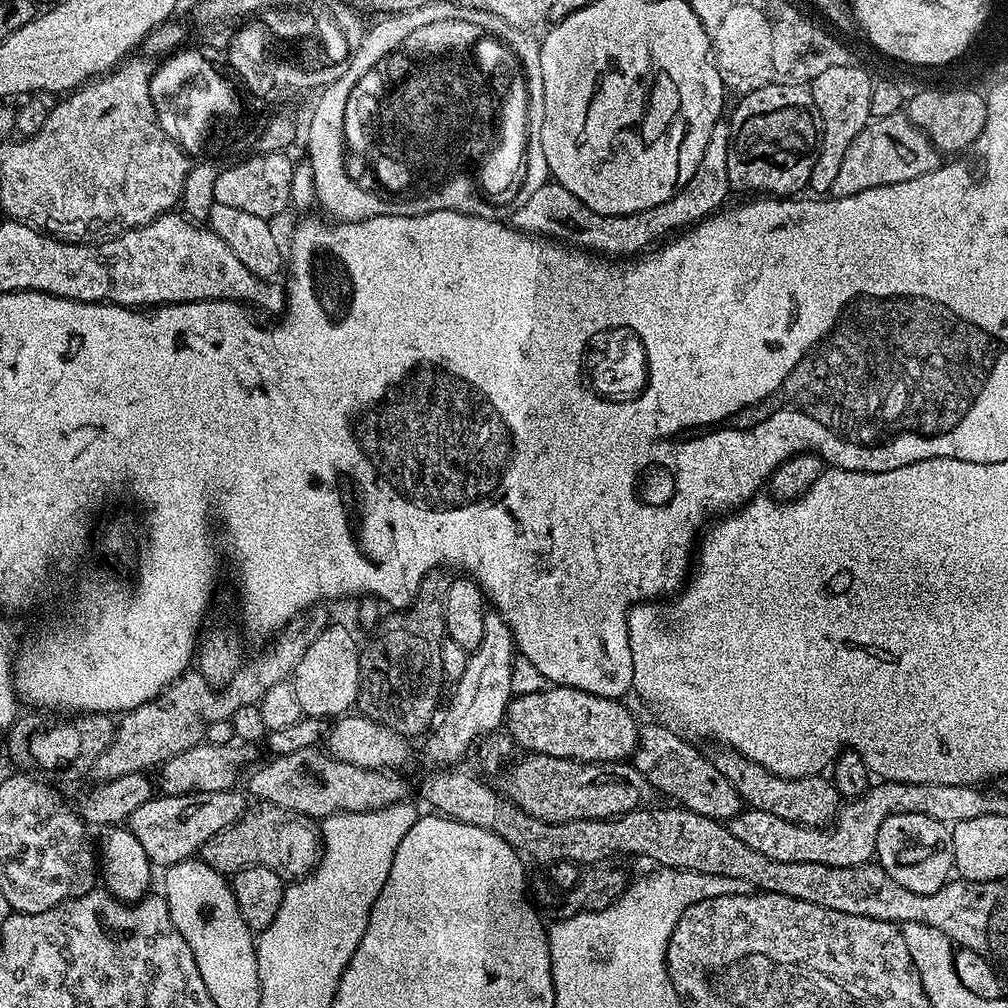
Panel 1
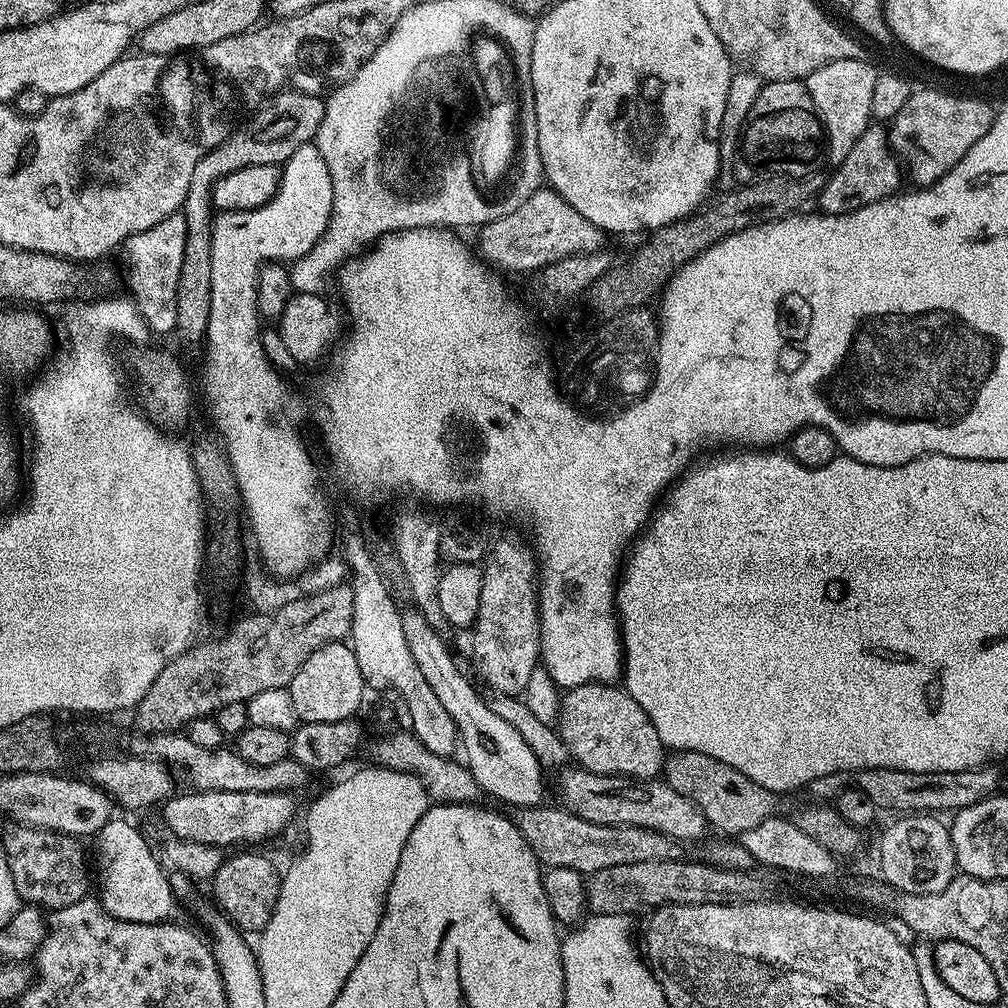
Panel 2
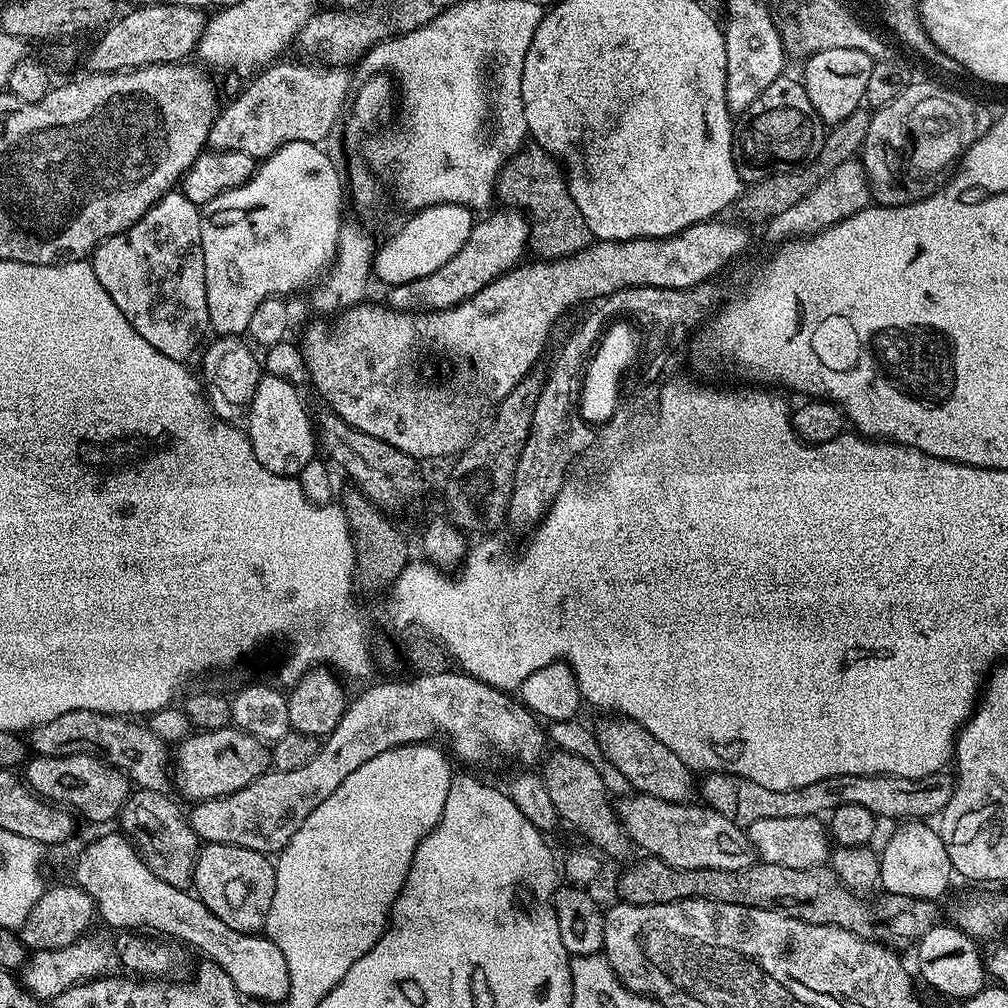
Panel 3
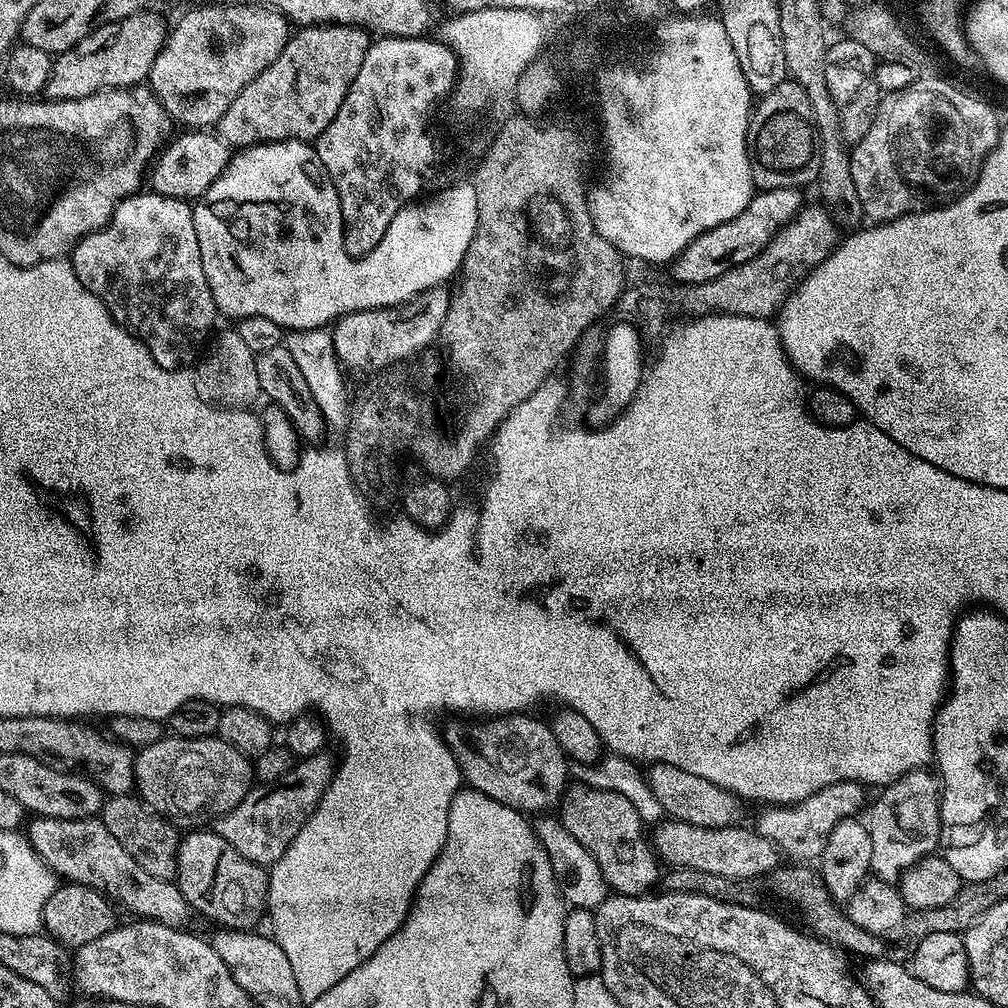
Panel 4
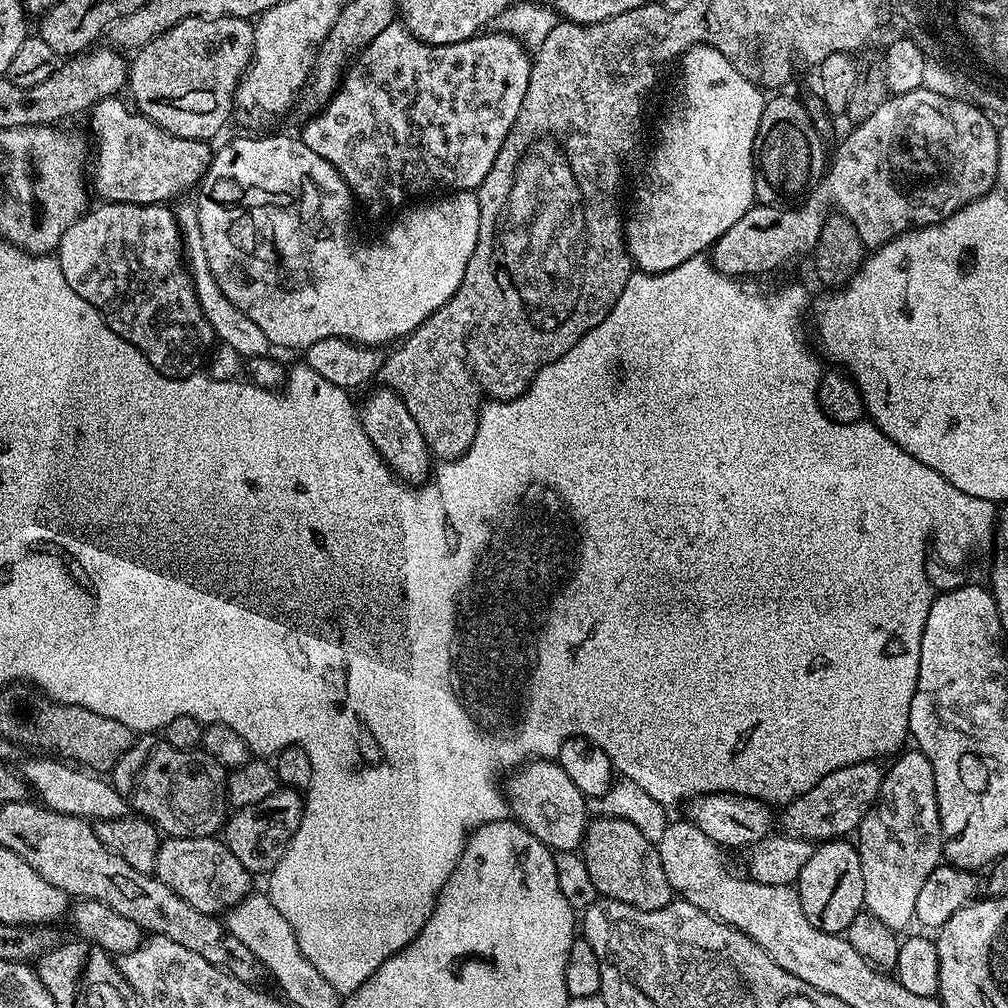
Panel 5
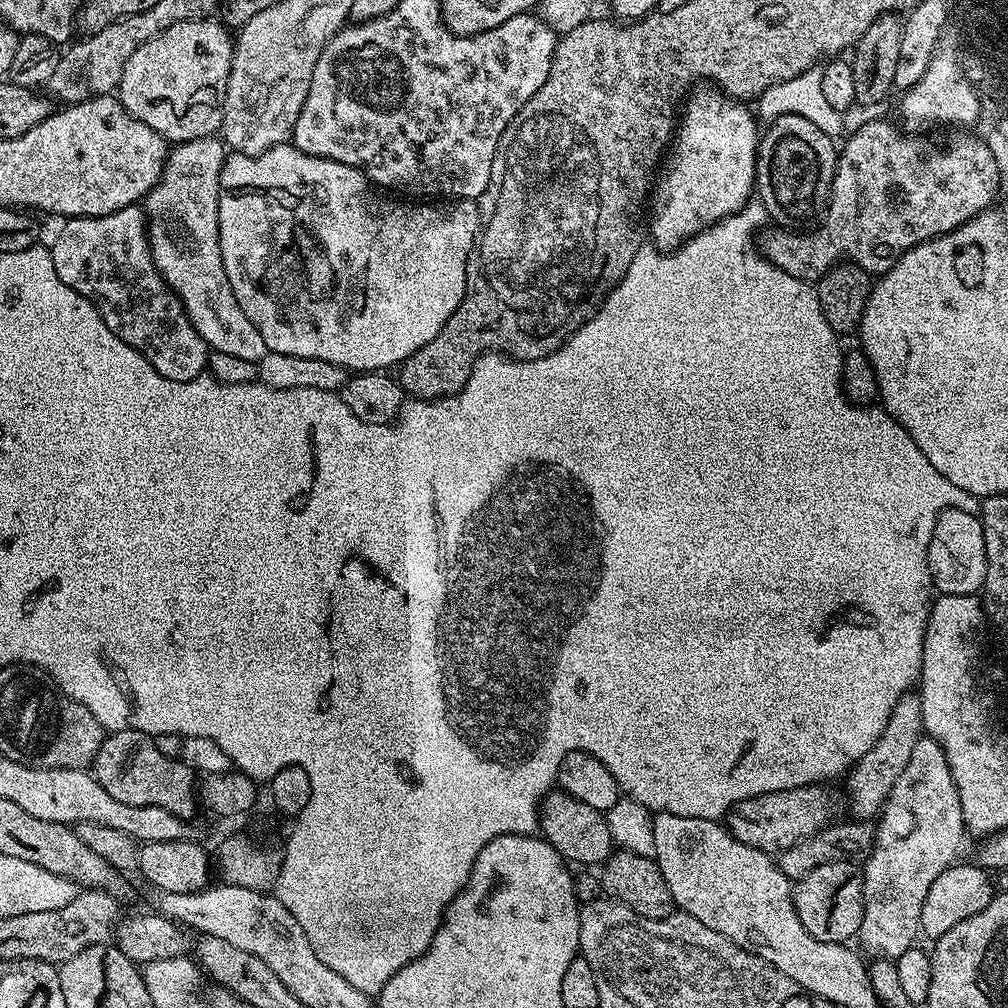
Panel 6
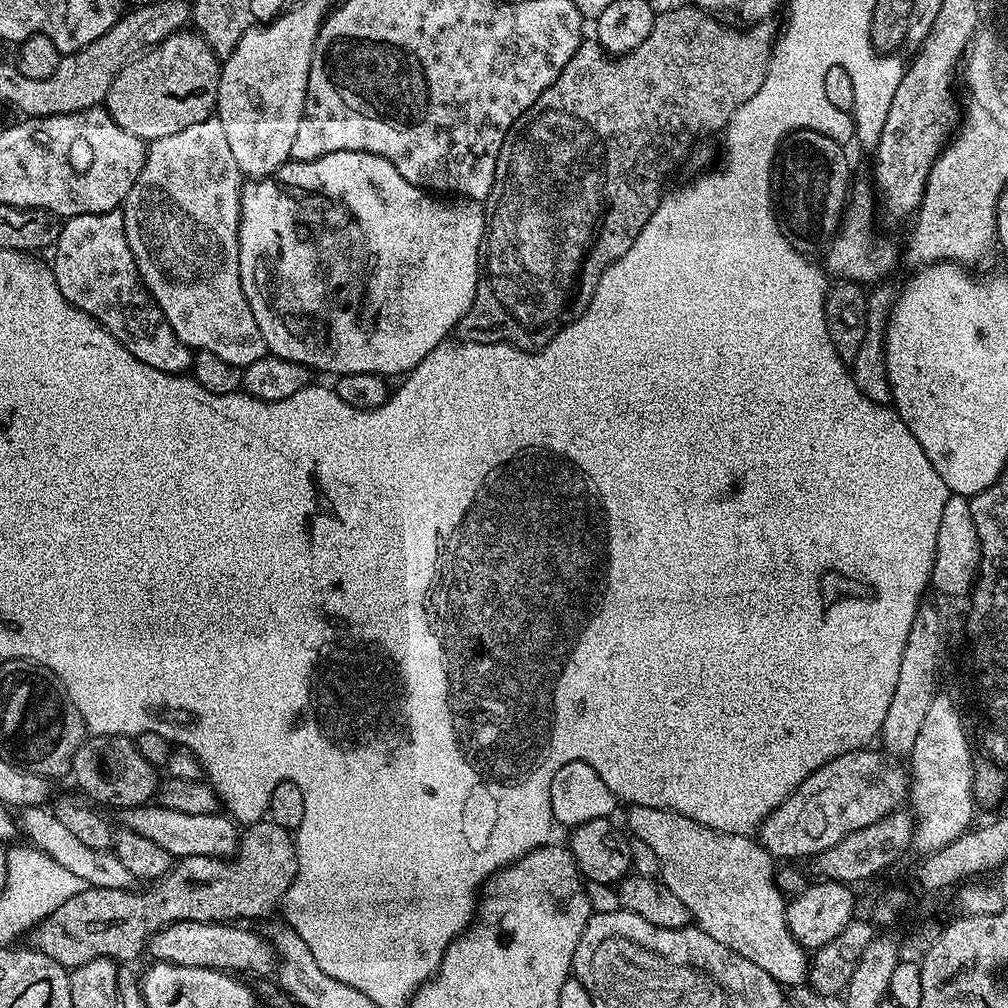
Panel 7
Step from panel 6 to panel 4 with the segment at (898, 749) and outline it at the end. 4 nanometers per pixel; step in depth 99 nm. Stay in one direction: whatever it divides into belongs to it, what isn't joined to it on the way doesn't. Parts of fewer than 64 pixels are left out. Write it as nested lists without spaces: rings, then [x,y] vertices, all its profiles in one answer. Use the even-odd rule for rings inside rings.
[[[843,780],[818,790],[810,798],[799,800],[796,804],[765,807],[765,812],[757,818],[756,824],[754,823],[755,831],[759,832],[762,838],[774,842],[774,846],[779,848],[785,857],[793,856],[796,859],[793,861],[796,862],[815,861],[824,853],[830,830],[834,830],[838,822],[853,819],[859,813],[856,811],[865,807],[864,792],[865,785],[857,784],[854,780]]]

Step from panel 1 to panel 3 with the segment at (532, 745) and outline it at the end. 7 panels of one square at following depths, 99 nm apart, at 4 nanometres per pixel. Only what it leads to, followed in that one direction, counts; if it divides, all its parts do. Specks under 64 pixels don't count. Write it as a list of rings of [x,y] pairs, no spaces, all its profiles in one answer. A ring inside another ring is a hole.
[[[612,718],[616,720],[604,720],[594,728],[596,740],[599,744],[598,752],[612,763],[616,772],[621,772],[637,793],[662,798],[666,802],[685,803],[688,796],[694,792],[694,773],[686,767],[682,758],[674,754],[674,750],[662,746],[658,738],[647,732],[638,722],[627,718]]]

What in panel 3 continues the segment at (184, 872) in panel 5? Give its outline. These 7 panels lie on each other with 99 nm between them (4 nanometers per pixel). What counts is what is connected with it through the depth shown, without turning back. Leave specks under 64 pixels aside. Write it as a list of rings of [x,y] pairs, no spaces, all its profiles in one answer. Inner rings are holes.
[[[205,843],[197,851],[196,865],[192,871],[191,887],[194,895],[201,900],[215,917],[226,922],[233,930],[260,934],[265,931],[264,923],[270,914],[270,902],[274,902],[276,865],[265,853],[255,852],[233,844]]]

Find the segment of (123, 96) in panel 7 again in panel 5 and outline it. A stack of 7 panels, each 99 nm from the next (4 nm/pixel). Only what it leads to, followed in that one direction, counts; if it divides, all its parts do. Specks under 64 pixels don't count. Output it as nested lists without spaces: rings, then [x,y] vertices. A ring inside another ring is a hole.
[[[223,16],[209,20],[186,18],[173,28],[167,28],[158,38],[139,49],[133,55],[136,57],[131,57],[126,85],[127,91],[132,91],[131,103],[141,116],[148,117],[172,136],[211,141],[211,136],[223,130],[228,115],[233,115],[236,87],[240,85],[240,78],[252,60],[253,27],[253,21],[243,16]]]

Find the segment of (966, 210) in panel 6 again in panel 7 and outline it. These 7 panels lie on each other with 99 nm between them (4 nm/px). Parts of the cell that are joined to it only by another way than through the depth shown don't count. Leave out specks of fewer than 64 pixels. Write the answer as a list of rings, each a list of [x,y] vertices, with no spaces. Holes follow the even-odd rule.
[[[871,183],[851,185],[848,203],[844,206],[844,216],[840,220],[840,229],[832,237],[823,253],[823,267],[829,277],[840,282],[855,282],[861,286],[872,286],[896,264],[896,244],[892,240],[883,240],[876,233],[876,224],[872,221],[874,212],[874,188]]]

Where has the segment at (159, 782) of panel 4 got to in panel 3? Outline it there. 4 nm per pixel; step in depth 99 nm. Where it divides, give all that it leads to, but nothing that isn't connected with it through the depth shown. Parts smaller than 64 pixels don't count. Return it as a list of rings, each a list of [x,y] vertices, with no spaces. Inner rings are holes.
[[[229,726],[213,732],[197,731],[175,745],[170,776],[174,781],[174,788],[188,802],[199,802],[234,794],[242,790],[242,786],[250,786],[250,782],[254,782],[271,768],[272,753],[269,745],[240,727]]]

